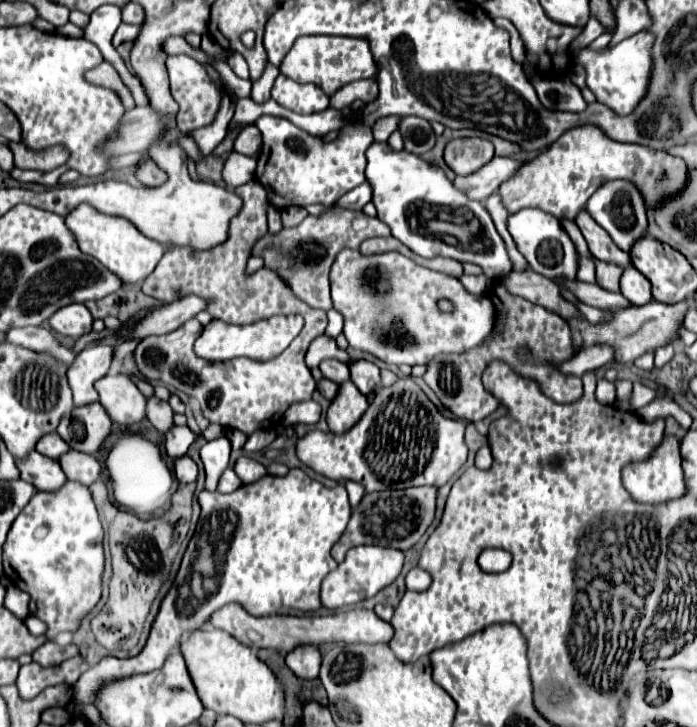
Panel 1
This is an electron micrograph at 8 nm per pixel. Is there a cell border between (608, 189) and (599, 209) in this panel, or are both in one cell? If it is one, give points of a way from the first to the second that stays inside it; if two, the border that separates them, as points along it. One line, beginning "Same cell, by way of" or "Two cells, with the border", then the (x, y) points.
Same cell, by way of (602, 199)

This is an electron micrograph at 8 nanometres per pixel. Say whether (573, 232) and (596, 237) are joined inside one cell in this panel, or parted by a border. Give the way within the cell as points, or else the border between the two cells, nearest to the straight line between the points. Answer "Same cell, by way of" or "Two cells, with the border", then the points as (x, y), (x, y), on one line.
Two cells, with the border (573, 221), (580, 229), (593, 259)

